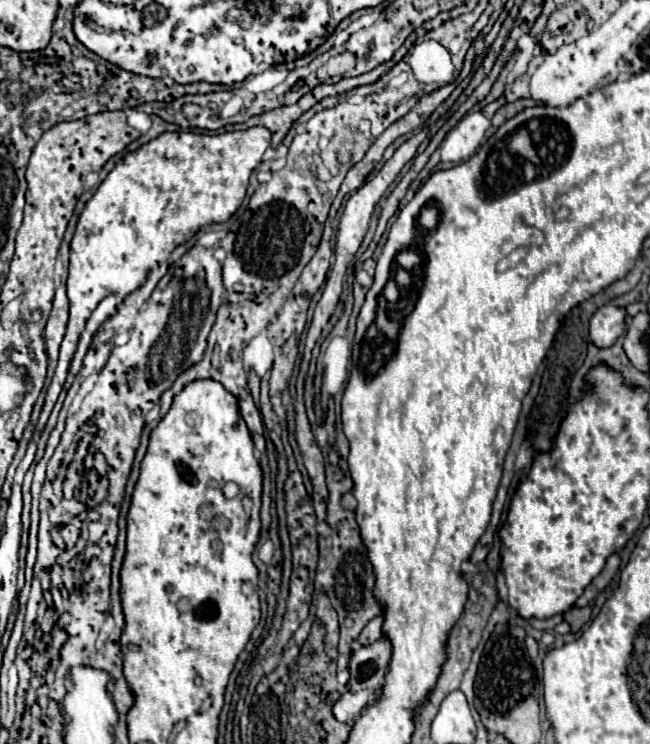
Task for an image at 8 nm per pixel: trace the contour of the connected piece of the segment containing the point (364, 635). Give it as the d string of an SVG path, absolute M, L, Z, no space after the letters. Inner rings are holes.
M383 616L373 618L373 620L363 628L363 632L361 632L361 636L359 636L357 640L359 640L363 646L369 646L369 644L381 640L381 638L383 638L383 622L385 622Z

